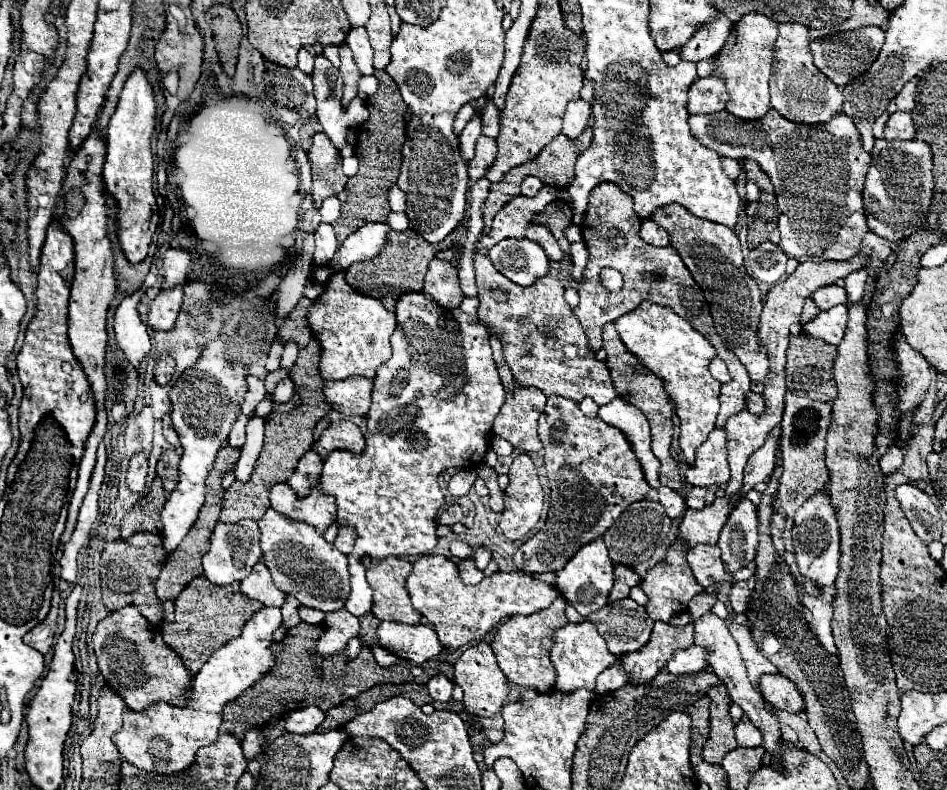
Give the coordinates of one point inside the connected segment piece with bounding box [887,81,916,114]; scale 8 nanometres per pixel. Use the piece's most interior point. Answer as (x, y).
(904, 101)

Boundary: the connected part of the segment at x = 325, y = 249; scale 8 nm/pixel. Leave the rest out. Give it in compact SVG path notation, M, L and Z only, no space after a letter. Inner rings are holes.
M320 223L314 237L316 237L314 265L320 267L320 265L326 265L334 257L336 249L338 249L338 241L334 235L334 227L330 223Z

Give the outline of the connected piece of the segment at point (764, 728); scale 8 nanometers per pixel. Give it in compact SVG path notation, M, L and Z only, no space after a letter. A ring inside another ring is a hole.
M704 613L696 625L694 625L694 641L696 645L702 645L710 651L710 667L712 671L718 675L718 679L728 687L728 693L732 697L732 701L736 701L742 711L752 719L754 725L760 725L760 731L764 735L764 749L770 753L770 755L776 755L776 745L780 743L780 727L778 727L778 721L772 717L772 713L766 709L766 701L762 697L762 693L758 693L748 677L746 677L746 669L744 669L744 663L742 663L742 657L740 657L740 651L738 651L738 645L736 641L732 639L728 627L726 627L726 621L724 619L718 619L714 613Z

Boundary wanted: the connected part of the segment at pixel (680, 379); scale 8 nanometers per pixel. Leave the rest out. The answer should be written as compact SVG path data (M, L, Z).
M648 301L628 315L618 317L614 327L628 351L634 353L648 371L664 381L664 391L672 399L676 415L680 417L680 449L686 461L692 463L696 449L714 429L716 415L720 411L720 383L708 373L708 365L712 357L716 357L716 349L672 309Z

